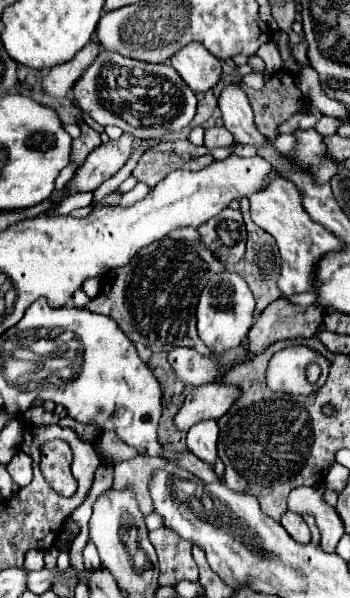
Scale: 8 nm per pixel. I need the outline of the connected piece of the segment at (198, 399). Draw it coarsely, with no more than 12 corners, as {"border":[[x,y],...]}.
{"border":[[219,381],[195,387],[175,415],[189,431],[197,421],[221,419],[237,387]]}

